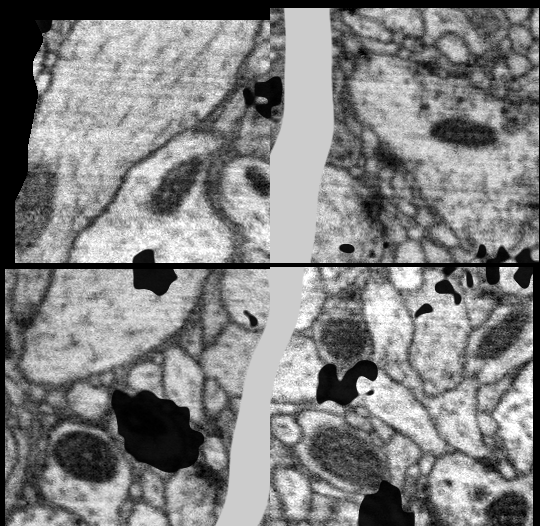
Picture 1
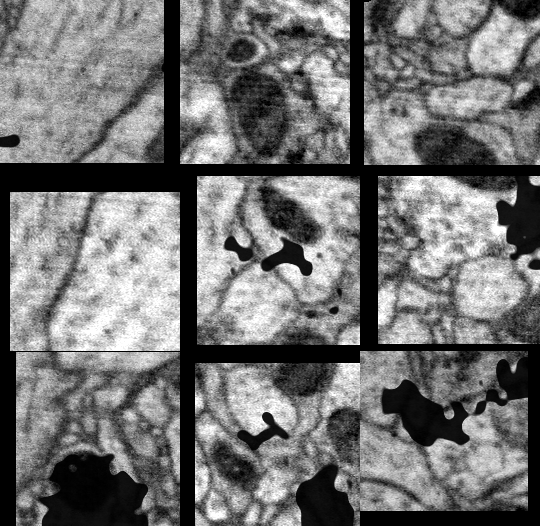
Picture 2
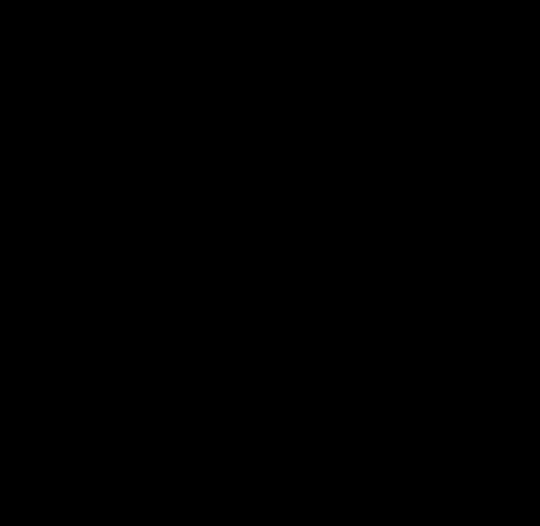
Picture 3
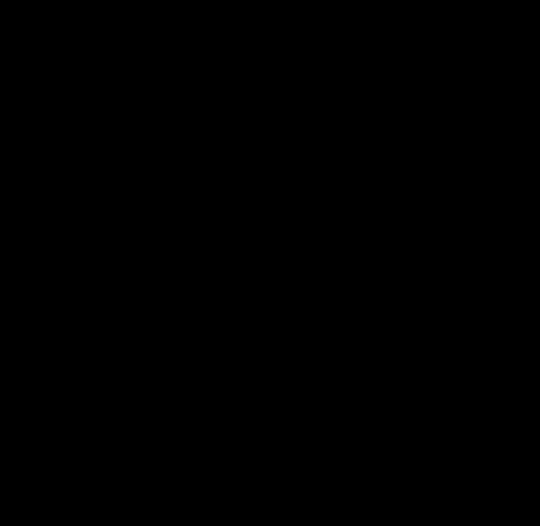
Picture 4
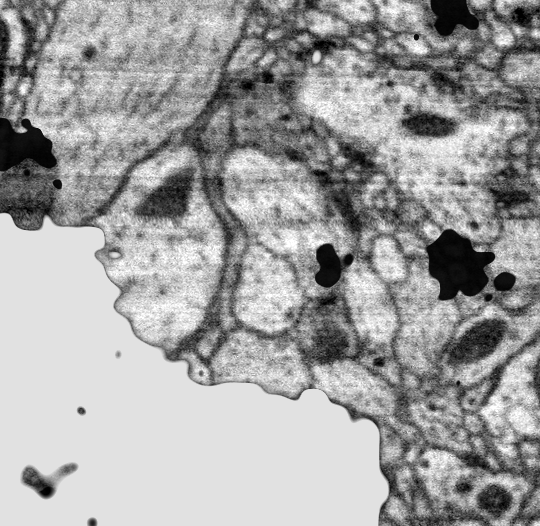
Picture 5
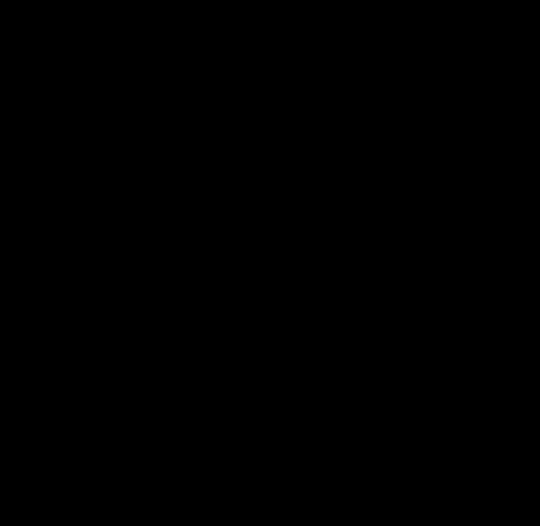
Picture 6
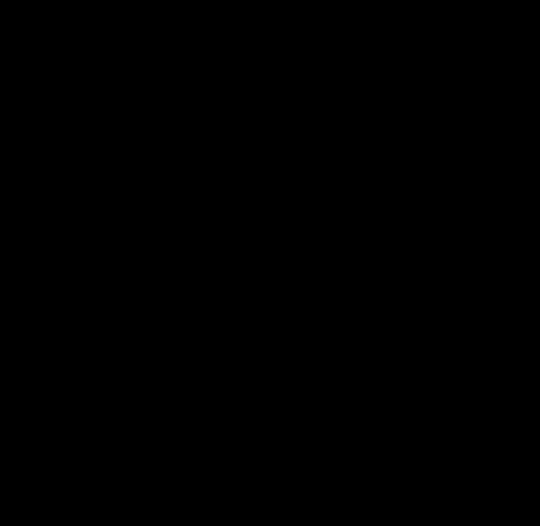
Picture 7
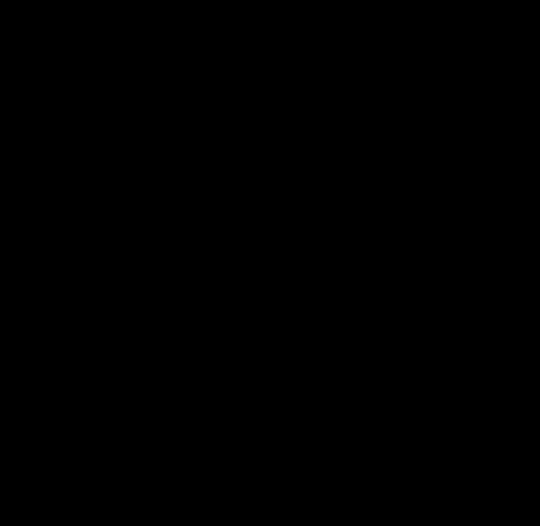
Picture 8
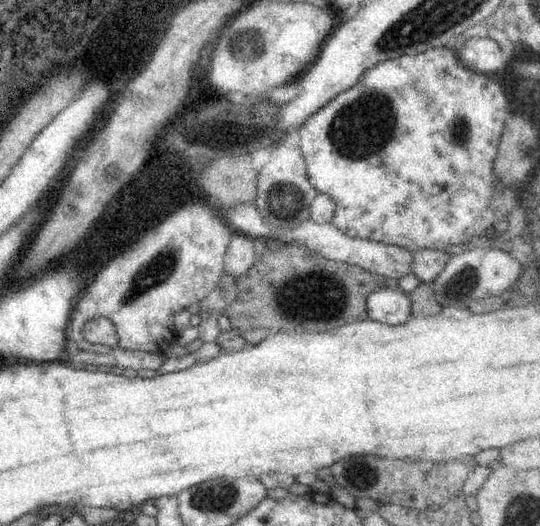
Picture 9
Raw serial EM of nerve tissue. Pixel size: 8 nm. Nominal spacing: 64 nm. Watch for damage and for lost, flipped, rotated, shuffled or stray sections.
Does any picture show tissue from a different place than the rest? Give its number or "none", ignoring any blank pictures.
9

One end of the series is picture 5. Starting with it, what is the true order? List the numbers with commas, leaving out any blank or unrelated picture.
5, 1, 2

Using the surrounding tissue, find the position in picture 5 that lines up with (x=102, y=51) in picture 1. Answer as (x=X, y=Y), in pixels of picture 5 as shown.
(x=82, y=51)

